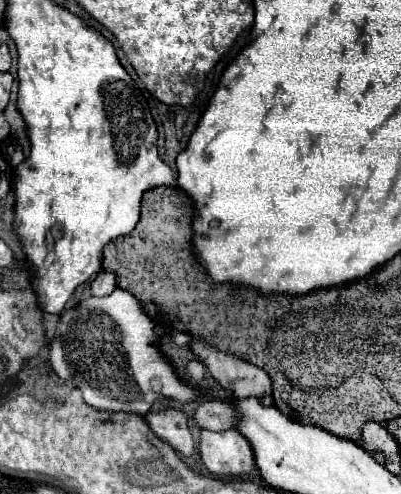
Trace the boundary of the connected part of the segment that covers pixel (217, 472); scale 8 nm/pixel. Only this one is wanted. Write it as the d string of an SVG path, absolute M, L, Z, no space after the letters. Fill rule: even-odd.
M237 429L201 431L199 455L207 471L215 477L249 475L255 469L253 447Z

